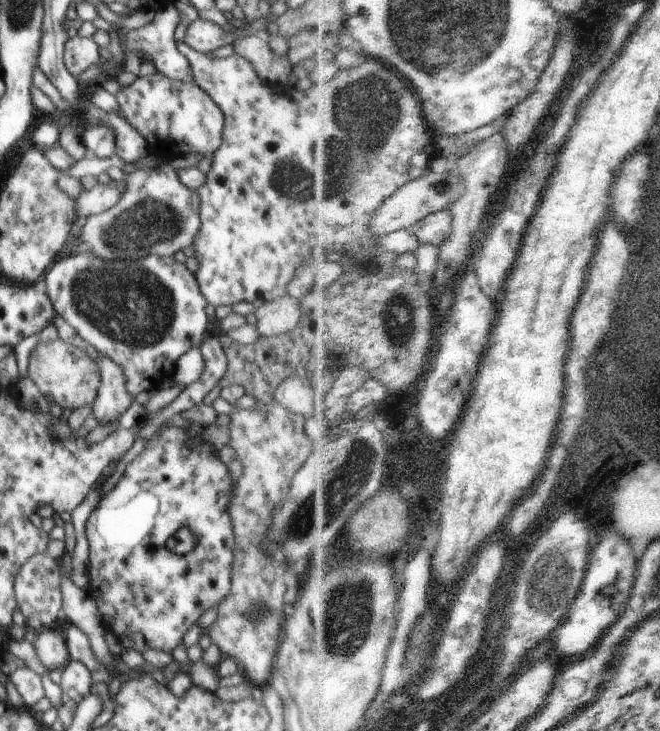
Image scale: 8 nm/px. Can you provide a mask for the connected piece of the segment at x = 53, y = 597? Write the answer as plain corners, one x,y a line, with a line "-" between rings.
47,552
35,554
20,568
14,580
14,592
17,606
26,620
38,620
42,628
55,628
61,619
63,594
61,592
61,574
56,559

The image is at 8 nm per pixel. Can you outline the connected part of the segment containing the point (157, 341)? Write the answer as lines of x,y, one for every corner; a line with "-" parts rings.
89,247
86,248
86,250
82,248
82,254
80,254
80,256
70,256
70,258
64,258
64,260
60,260
60,262
55,262
52,267
48,269
48,272
44,274
42,286
48,298
50,298
50,302
52,302
55,314
66,320
72,328
75,328
80,337
91,346
94,346
102,357
110,359
124,370
124,376
126,376
126,390
134,400
140,392
154,392
166,387
166,383
173,380
178,359
189,350
198,349
201,346
208,323
208,316
206,314
206,305
208,302
206,298
204,298
204,294
200,292
200,288
198,288
196,276
184,263
176,262
174,257
148,255
142,259
134,259
129,262
130,264
126,264
126,261
100,258
96,256

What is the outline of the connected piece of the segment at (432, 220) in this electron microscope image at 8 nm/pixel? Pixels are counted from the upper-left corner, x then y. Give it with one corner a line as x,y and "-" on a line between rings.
451,209
443,210
418,222
411,230
422,243
445,244
453,234
454,216

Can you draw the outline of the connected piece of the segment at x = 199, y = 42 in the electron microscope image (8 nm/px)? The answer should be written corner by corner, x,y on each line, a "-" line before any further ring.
198,17
189,24
183,41
192,50
206,54
231,44
234,38
213,21

